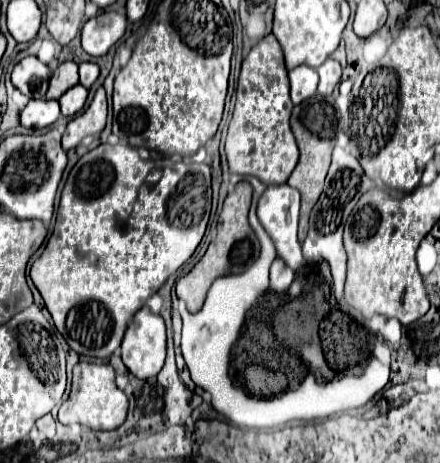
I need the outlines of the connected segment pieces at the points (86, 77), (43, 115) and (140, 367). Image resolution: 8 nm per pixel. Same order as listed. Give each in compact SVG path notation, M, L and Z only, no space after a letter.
M82 63L80 65L80 85L90 89L90 85L96 81L98 73L100 73L100 69L96 63Z
M32 99L28 105L20 111L20 123L26 129L46 129L60 117L58 101L50 99Z
M142 307L122 339L122 361L138 379L156 377L166 357L166 327L160 315Z

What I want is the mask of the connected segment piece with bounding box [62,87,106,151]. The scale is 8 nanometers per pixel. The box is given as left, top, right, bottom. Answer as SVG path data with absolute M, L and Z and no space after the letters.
M100 87L96 91L92 103L68 123L66 133L62 135L64 151L80 145L80 141L86 135L98 135L104 129L104 125L106 125L106 93Z

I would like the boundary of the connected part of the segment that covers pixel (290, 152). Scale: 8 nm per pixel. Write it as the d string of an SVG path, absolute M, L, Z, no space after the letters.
M274 35L260 39L242 61L236 107L226 135L226 157L232 173L254 175L266 185L286 183L298 163L298 147L290 129L290 81L280 43Z

